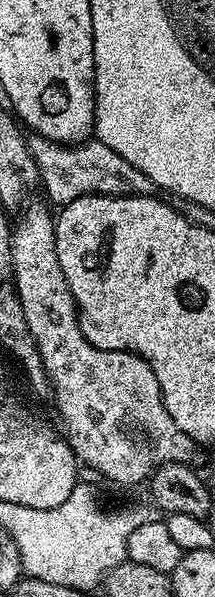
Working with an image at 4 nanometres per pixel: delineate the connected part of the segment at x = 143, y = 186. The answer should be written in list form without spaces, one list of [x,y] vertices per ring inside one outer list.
[[[36,133],[28,136],[31,157],[37,166],[40,190],[45,190],[44,198],[50,204],[64,205],[79,197],[88,195],[151,195],[155,188],[147,173],[139,173],[131,161],[119,157],[115,149],[103,145],[103,141],[90,137],[84,143],[53,143]]]

